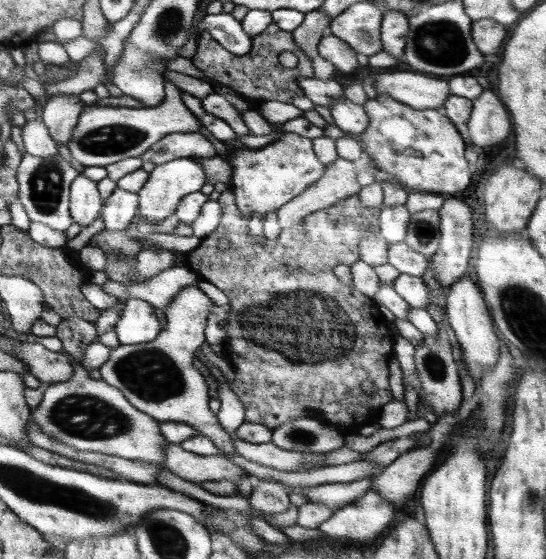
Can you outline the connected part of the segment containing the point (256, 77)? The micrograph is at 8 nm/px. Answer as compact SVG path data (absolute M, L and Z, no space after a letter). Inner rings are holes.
M273 22L265 28L265 32L252 38L252 49L244 55L236 55L225 50L224 46L213 40L213 37L205 31L201 34L195 56L191 59L206 80L235 90L248 101L251 108L268 100L291 103L292 98L304 95L297 79L303 75L307 78L313 77L312 60L295 44L291 33L280 30ZM281 52L293 52L298 58L297 66L283 67L278 59Z

